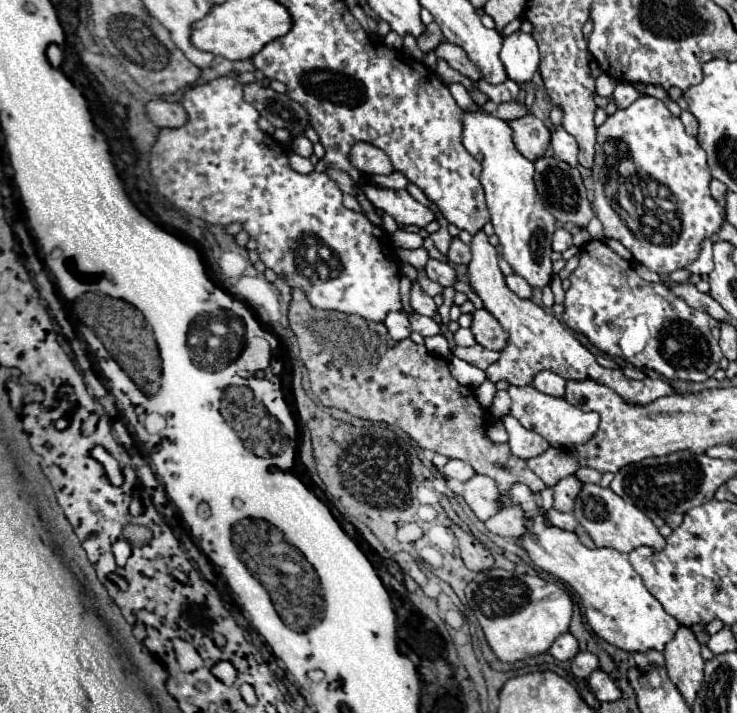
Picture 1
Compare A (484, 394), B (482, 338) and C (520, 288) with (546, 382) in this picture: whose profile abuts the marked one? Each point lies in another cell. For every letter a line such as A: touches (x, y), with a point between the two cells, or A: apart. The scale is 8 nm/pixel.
A: apart
B: apart
C: apart

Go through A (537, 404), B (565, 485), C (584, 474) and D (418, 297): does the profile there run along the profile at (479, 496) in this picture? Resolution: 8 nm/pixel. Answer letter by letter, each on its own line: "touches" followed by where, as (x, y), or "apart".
A: apart
B: apart
C: apart
D: apart

